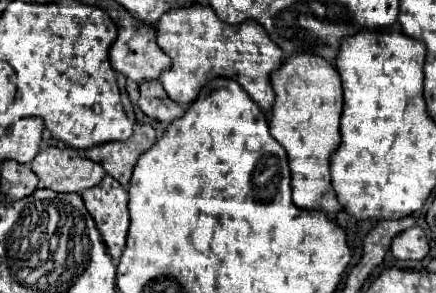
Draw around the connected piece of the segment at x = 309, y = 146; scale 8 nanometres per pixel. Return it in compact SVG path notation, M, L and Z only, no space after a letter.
M292 55L272 73L276 93L270 109L270 133L286 149L292 171L292 199L302 209L318 209L332 219L342 209L330 185L328 157L338 147L342 83L336 67L320 55Z

